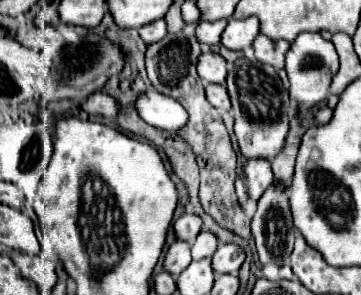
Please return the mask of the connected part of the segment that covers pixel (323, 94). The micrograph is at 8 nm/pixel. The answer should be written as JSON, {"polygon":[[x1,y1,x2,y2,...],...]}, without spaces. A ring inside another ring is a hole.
{"polygon":[[316,33,298,35,296,43,290,45,286,55,286,73,290,81,290,99,294,101,294,111,316,111,328,97,332,77,338,73,338,55,330,41]]}

